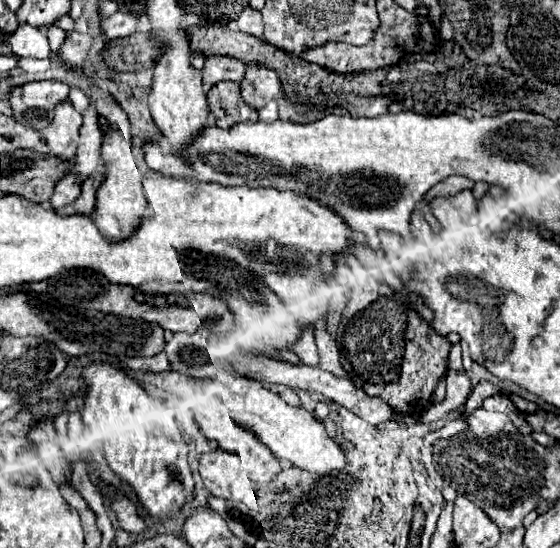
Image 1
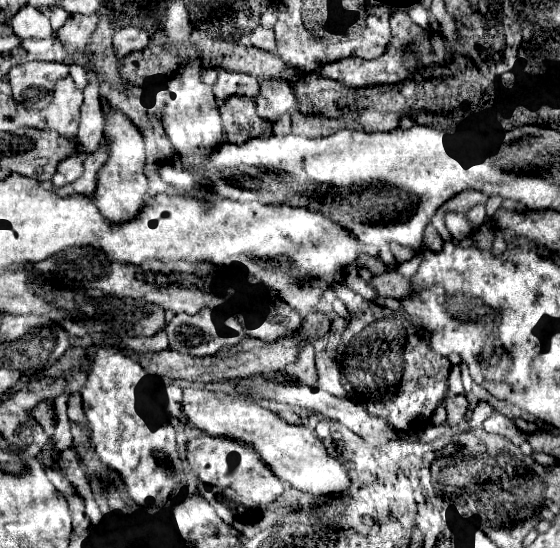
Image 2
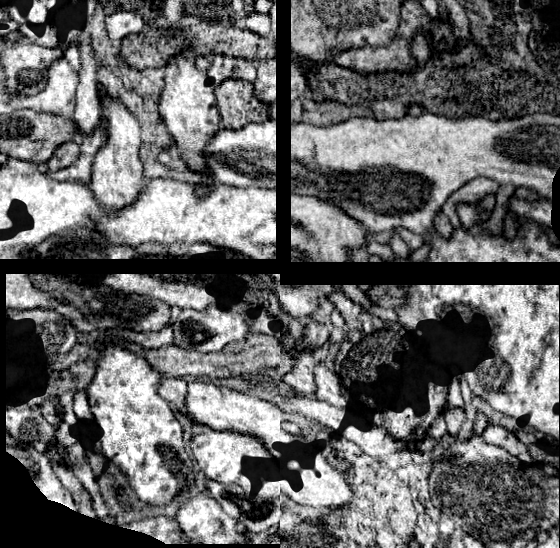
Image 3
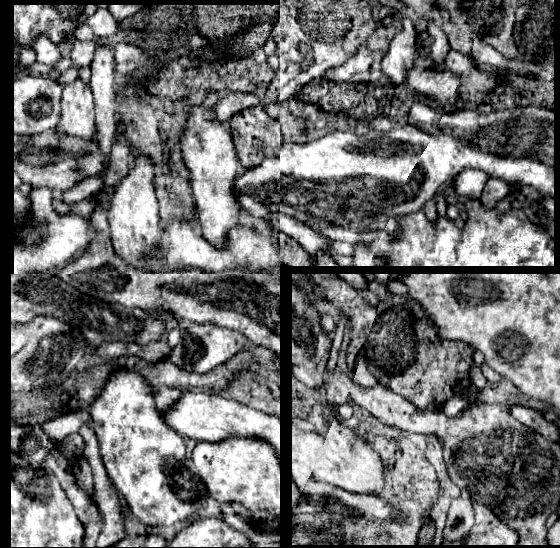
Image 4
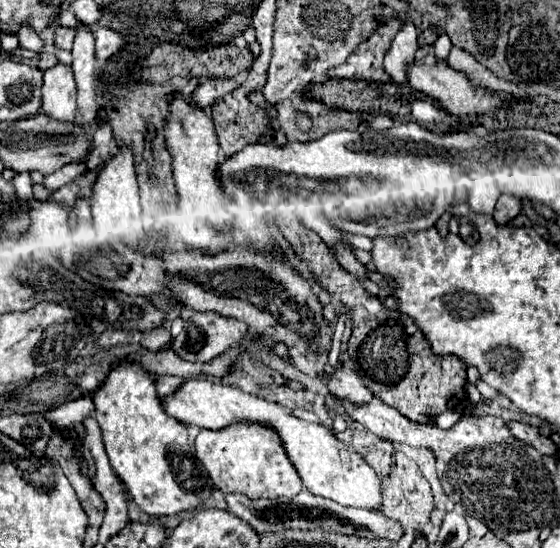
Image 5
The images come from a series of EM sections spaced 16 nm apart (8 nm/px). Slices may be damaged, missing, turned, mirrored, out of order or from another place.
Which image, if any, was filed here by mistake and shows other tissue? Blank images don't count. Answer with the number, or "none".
none

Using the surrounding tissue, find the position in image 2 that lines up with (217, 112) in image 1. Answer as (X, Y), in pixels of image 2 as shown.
(230, 127)

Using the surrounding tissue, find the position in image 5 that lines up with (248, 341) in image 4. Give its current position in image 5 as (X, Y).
(250, 330)

